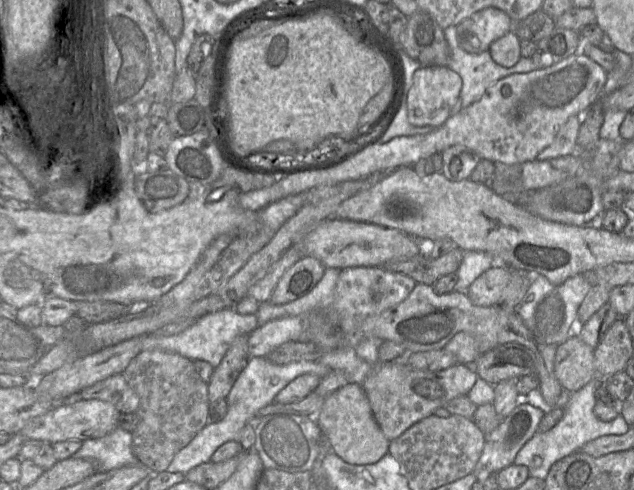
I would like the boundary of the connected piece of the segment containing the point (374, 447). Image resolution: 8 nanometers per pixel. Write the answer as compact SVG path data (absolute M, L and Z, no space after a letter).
M347 383L328 394L314 418L331 451L347 463L374 464L388 453L390 441L376 422L367 395L358 383Z

